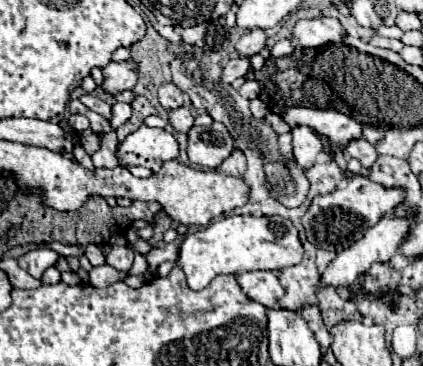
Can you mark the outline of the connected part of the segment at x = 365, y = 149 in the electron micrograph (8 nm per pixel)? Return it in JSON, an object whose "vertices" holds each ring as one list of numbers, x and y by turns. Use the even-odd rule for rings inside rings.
{"vertices":[[358,138,358,140,348,142,348,144,344,146,344,150,346,150,352,158,358,158,364,168,370,168,370,166,374,164,374,160,376,160,376,150,374,150,374,146,372,146,368,140,364,140,364,138]]}

